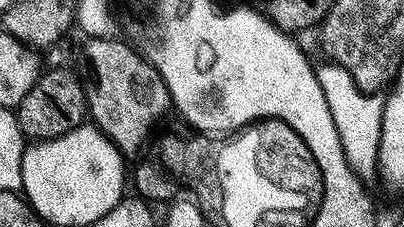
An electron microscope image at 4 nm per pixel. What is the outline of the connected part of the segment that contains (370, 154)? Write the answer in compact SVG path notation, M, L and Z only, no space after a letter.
M325 62L322 68L316 69L316 73L319 86L327 98L331 118L335 118L335 126L339 130L339 138L343 142L345 157L361 179L371 180L371 177L376 177L378 171L382 97L361 91L359 85L351 78L351 74L338 64Z

